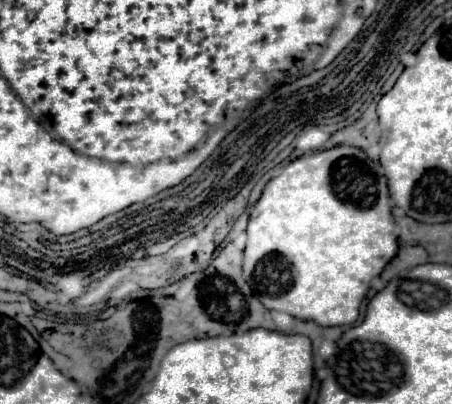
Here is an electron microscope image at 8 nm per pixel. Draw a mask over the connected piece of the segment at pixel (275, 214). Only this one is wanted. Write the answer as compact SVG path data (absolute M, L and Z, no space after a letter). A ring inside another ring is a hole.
M335 146L335 148L329 148L329 150L299 156L297 160L283 166L281 172L267 182L261 198L257 200L257 204L253 206L251 216L249 216L247 246L245 246L245 258L243 258L243 276L245 276L247 284L251 286L251 290L255 292L255 296L261 300L261 304L269 310L287 312L295 318L313 320L321 326L349 326L359 316L359 304L365 298L371 280L381 274L381 270L387 266L387 262L395 254L397 254L397 236L395 236L395 220L393 220L393 214L391 214L389 190L385 190L381 180L375 176L371 160L363 150L353 148L353 146Z

